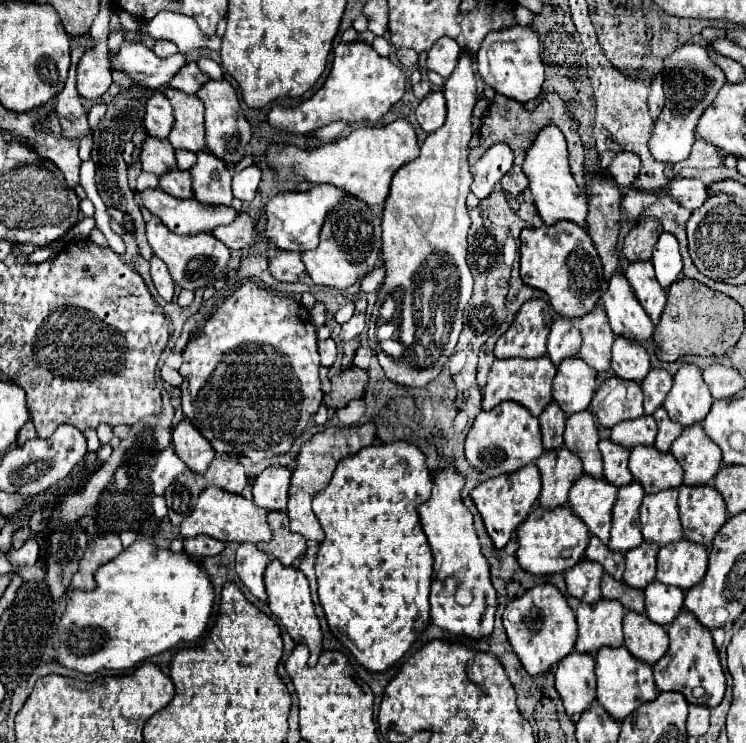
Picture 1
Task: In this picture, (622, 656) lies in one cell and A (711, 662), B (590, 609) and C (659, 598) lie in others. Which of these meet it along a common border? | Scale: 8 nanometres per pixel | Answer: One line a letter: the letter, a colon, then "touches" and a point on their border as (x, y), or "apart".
A: touches (654, 679)
B: touches (608, 646)
C: apart

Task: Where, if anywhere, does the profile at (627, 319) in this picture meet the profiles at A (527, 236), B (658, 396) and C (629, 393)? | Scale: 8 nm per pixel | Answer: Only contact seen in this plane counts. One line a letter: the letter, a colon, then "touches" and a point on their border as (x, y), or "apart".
A: touches (602, 291)
B: apart
C: apart

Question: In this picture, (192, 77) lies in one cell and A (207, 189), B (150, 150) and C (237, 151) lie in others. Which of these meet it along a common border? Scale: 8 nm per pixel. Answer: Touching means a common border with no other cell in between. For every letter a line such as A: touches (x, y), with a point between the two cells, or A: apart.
A: apart
B: apart
C: touches (201, 84)

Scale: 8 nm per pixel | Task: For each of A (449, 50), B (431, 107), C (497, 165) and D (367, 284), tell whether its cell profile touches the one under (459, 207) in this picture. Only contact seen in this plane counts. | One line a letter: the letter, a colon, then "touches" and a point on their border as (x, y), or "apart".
A: touches (456, 65)
B: touches (445, 114)
C: touches (472, 178)
D: touches (384, 277)

